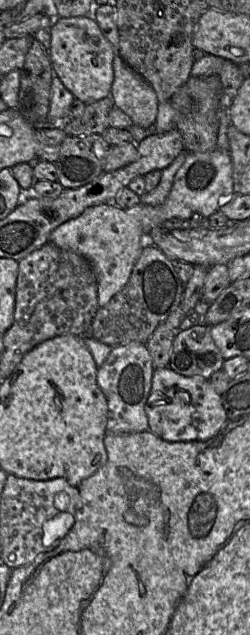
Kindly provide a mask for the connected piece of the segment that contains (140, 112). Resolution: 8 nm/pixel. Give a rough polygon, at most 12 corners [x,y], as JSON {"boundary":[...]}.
{"boundary":[[118,54],[110,97],[141,128],[153,126],[154,89]]}

